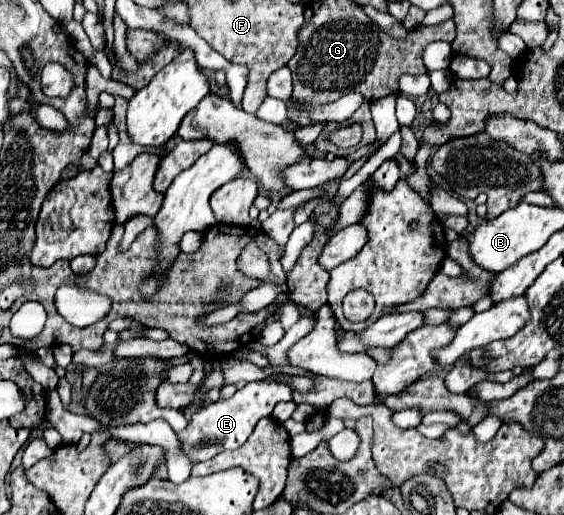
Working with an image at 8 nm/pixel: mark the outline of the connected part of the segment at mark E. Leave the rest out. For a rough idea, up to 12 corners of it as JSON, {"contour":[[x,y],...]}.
{"contour":[[250,382],[176,432],[196,464],[242,446],[290,386]]}

